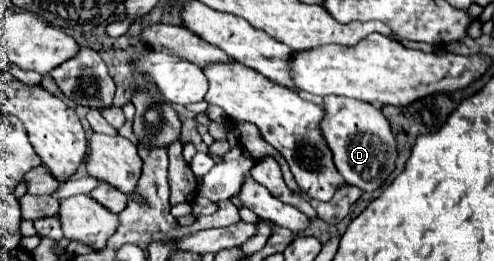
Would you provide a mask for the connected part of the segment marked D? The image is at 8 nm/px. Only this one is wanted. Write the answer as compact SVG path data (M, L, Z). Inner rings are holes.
M330 95L324 99L324 119L320 121L320 131L332 151L334 165L346 183L372 193L394 171L396 143L394 135L390 135L390 123L386 123L386 117L378 107L358 99Z

